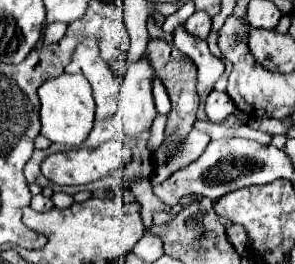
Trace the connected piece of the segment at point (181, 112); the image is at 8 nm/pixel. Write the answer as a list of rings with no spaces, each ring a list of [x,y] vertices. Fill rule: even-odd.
[[[151,39],[149,45],[147,45],[147,57],[149,57],[149,63],[151,63],[155,75],[163,81],[167,95],[171,99],[171,105],[173,105],[171,113],[169,113],[167,127],[165,127],[165,137],[169,137],[169,139],[173,139],[173,135],[185,137],[195,123],[195,113],[197,113],[197,107],[199,107],[199,97],[197,97],[197,91],[195,91],[197,69],[191,63],[191,59],[187,59],[187,55],[177,51],[165,39]]]

